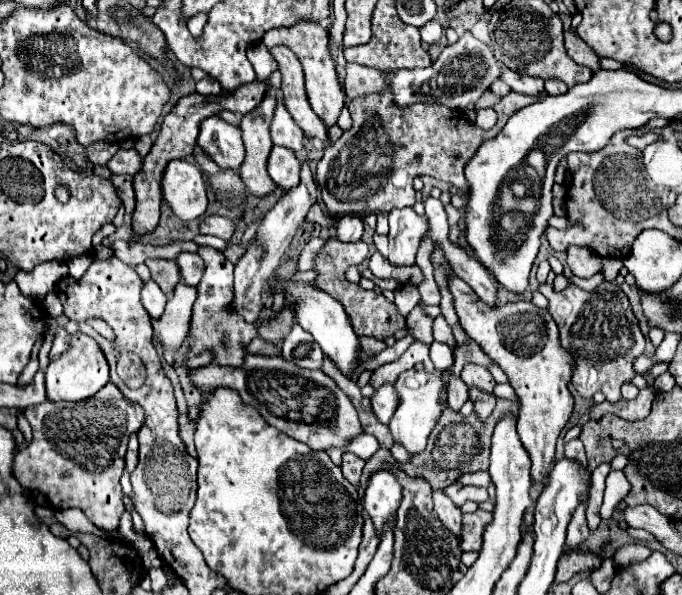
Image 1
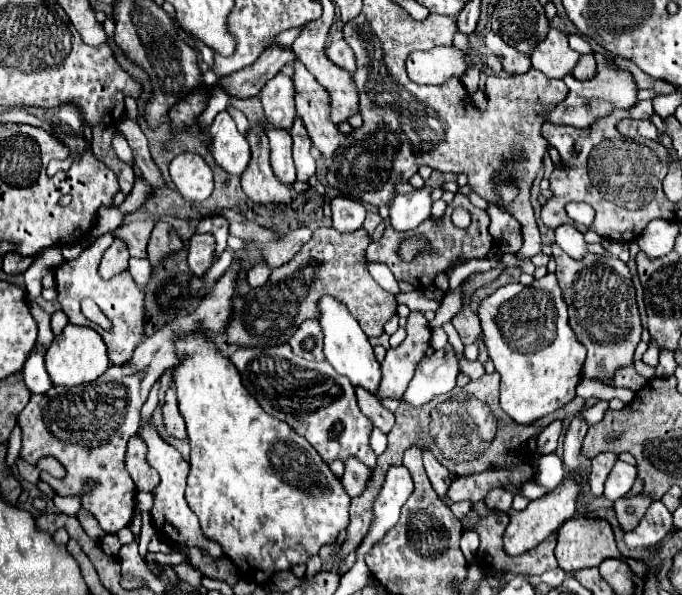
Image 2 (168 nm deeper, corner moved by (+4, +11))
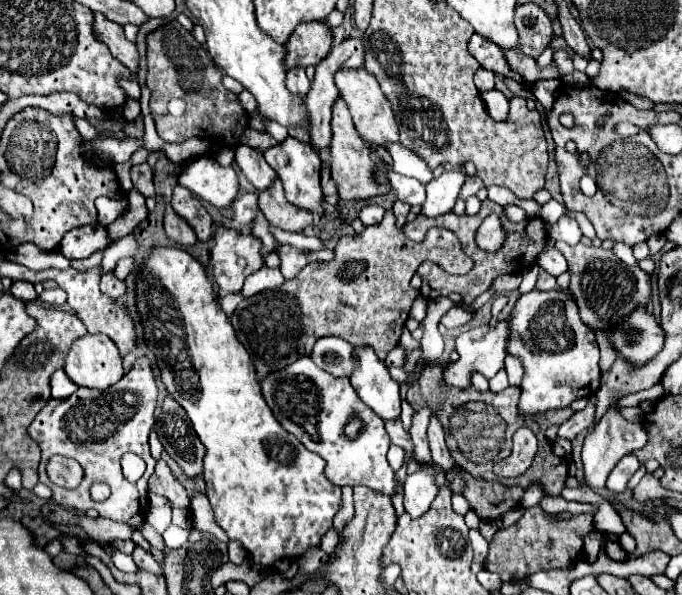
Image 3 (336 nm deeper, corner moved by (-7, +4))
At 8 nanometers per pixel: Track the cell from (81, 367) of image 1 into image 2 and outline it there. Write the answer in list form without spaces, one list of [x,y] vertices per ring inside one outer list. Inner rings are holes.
[[[68,323],[60,335],[54,337],[46,355],[46,369],[54,385],[82,385],[98,379],[108,369],[108,355],[102,337],[92,327],[78,327]]]

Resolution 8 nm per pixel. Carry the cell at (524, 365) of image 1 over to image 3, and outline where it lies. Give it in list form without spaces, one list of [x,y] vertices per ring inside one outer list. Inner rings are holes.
[[[531,290],[517,298],[515,308],[509,318],[509,340],[507,340],[507,352],[523,362],[523,382],[521,382],[521,398],[519,398],[519,414],[545,414],[549,410],[569,408],[571,402],[591,396],[593,394],[593,382],[595,390],[599,388],[599,346],[595,340],[593,330],[587,330],[585,324],[579,318],[577,304],[569,292],[563,290]]]

